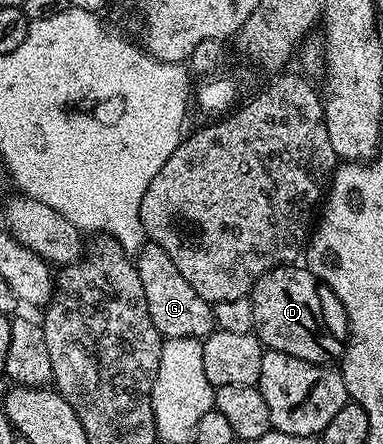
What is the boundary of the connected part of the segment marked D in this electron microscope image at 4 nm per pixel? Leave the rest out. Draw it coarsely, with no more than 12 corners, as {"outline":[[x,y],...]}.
{"outline":[[278,265],[253,284],[252,332],[319,366],[343,356],[308,268]]}

